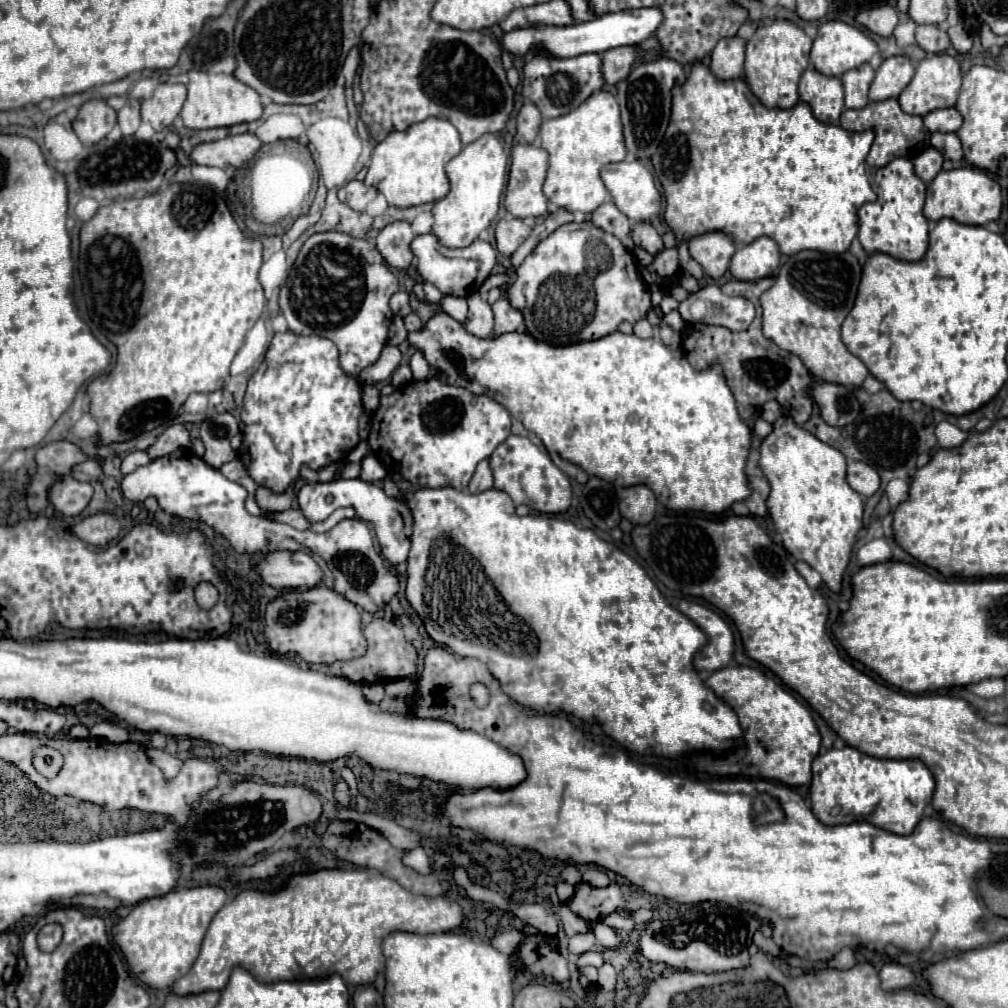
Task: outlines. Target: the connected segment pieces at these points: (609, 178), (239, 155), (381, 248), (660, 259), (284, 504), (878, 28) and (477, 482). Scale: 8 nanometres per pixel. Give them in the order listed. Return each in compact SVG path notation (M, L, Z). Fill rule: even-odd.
M638 160L606 164L600 172L612 202L632 222L648 222L662 204L652 174Z
M238 134L238 136L226 136L216 142L202 142L194 146L190 160L194 164L202 166L216 166L216 168L242 168L246 162L256 154L260 148L260 142L254 134Z
M392 222L376 236L376 248L392 268L408 268L412 262L410 242L414 232L408 222Z
M668 248L656 254L654 264L648 268L650 272L658 272L662 278L664 276L674 276L676 274L676 264L678 264L678 250Z
M258 486L256 492L254 492L254 498L256 498L256 502L258 502L258 506L262 510L268 510L268 512L284 512L292 504L292 494L294 494L292 486L284 494L272 494L266 488Z
M880 6L880 8L872 8L872 10L864 10L856 16L856 22L862 24L864 28L868 28L870 32L888 38L892 36L892 30L898 22L898 12L892 6Z
M482 460L468 484L468 490L470 494L478 494L478 492L484 492L484 490L490 490L492 488L492 472L490 472L490 466L488 466L488 460Z

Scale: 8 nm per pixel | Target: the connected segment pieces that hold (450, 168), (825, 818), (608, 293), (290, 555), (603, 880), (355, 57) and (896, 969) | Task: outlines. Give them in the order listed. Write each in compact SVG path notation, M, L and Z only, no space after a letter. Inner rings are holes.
M494 134L480 136L472 144L464 146L462 152L446 164L446 174L450 178L450 192L446 198L432 206L434 226L432 234L446 248L466 248L470 246L482 230L490 226L500 208L502 188L506 184L506 154L502 144Z
M844 746L842 750L828 750L826 754L816 756L812 764L812 786L810 786L810 800L812 812L824 824L850 824L856 820L866 820L882 830L908 836L916 824L924 816L924 808L930 804L934 794L934 776L928 766L920 760L886 760L862 754L852 746Z
M570 222L560 226L526 256L522 266L516 269L516 276L516 282L508 286L506 294L512 308L520 310L524 316L524 332L534 340L548 342L552 346L604 338L616 332L624 320L636 324L652 310L651 291L638 276L634 256L616 236L594 228L592 222Z
M268 552L254 570L274 588L312 588L322 582L322 572L308 552Z
M590 865L590 868L584 870L582 880L584 880L586 884L590 884L590 886L596 886L596 888L606 888L606 886L610 884L606 872L604 872L602 868L596 868L595 865Z
M352 48L348 52L346 62L344 62L344 68L342 68L342 74L346 78L346 86L352 86L352 80L354 80L356 68L358 68L358 62L360 62L360 52L358 52L358 48Z
M890 962L890 964L882 966L880 980L882 980L884 990L898 990L898 988L912 986L916 976L914 976L914 972L910 968L906 968L902 964L896 964L896 962Z

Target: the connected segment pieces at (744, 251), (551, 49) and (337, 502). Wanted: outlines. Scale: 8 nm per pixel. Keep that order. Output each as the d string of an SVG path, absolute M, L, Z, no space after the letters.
M758 238L752 244L740 246L732 258L730 272L736 280L742 282L758 282L770 274L774 274L780 266L778 244L772 238Z
M658 8L622 10L622 12L614 12L614 14L596 16L588 22L570 24L566 28L554 28L554 26L546 26L546 24L516 28L516 30L504 32L500 46L502 46L502 50L506 50L518 58L522 58L526 54L534 54L540 48L546 50L554 58L572 58L572 56L580 56L580 54L588 54L588 52L602 54L602 52L618 48L618 46L632 46L632 44L646 40L648 36L654 34L654 30L658 28L660 22L662 22L662 12Z
M362 478L333 480L324 482L324 484L322 482L306 482L298 492L298 504L310 522L322 522L334 510L344 508L344 506L352 506L356 510L358 518L372 522L372 520L378 520L378 516L382 516L382 508L386 508L386 494L384 494L382 486L364 482Z

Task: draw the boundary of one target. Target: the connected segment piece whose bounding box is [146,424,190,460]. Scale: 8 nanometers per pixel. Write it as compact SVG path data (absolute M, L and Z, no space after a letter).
M174 424L174 426L166 428L158 436L158 440L146 450L146 454L154 460L154 458L166 456L178 448L190 448L190 432L182 424Z

